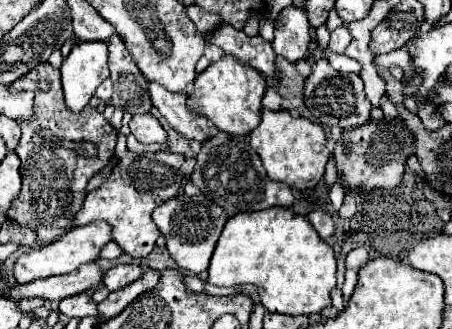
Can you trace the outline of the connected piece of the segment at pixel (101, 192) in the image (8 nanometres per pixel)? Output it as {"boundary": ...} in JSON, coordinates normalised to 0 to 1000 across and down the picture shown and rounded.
{"boundary":[[[261,429],[257,441],[257,477],[261,495],[248,514],[235,556],[204,574],[173,647],[164,647],[159,684],[195,684],[208,672],[235,672],[248,690],[248,733],[288,781],[314,787],[336,757],[345,726],[354,720],[350,696],[336,672],[336,635],[345,623],[358,623],[367,605],[389,599],[403,562],[403,495],[407,477],[350,459],[350,465],[288,465],[279,453],[274,429]]]}

